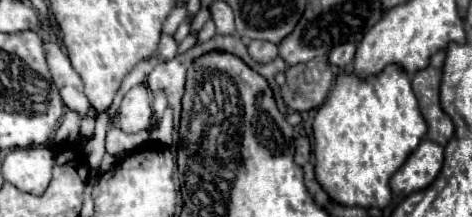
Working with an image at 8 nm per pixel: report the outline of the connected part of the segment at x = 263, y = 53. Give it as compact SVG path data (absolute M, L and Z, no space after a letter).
M253 39L249 43L249 53L253 55L255 61L261 61L261 63L267 63L267 61L273 61L277 57L277 45L271 43L271 41L263 41L263 39Z

